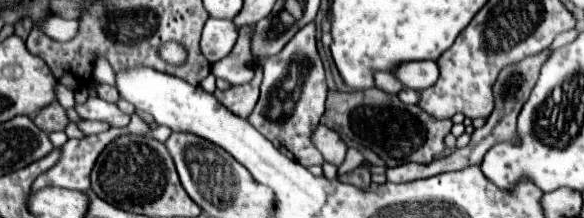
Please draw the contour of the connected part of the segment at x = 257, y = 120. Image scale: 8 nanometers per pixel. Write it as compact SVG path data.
M310 22L304 28L300 28L300 32L296 32L296 36L284 46L280 56L272 56L266 60L260 100L254 112L250 114L248 122L262 136L266 136L280 152L284 152L288 158L294 158L294 162L306 168L312 164L322 164L324 158L310 142L310 134L314 132L316 124L324 114L326 94L328 86L324 64L316 48L316 24Z

